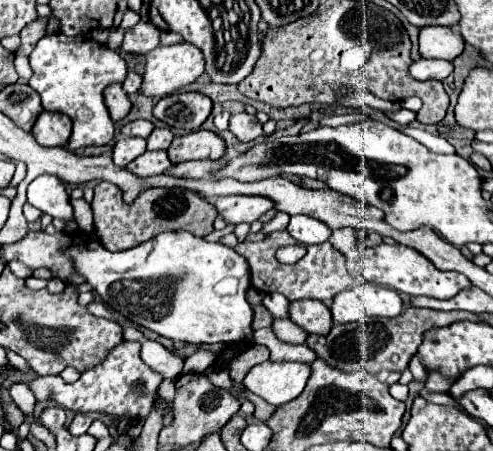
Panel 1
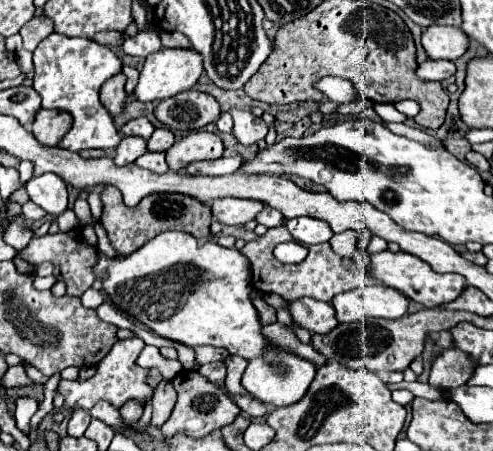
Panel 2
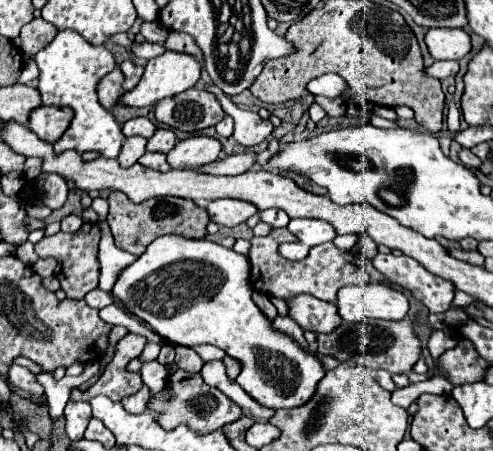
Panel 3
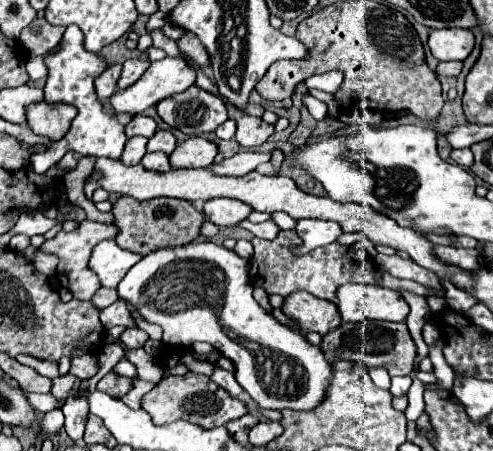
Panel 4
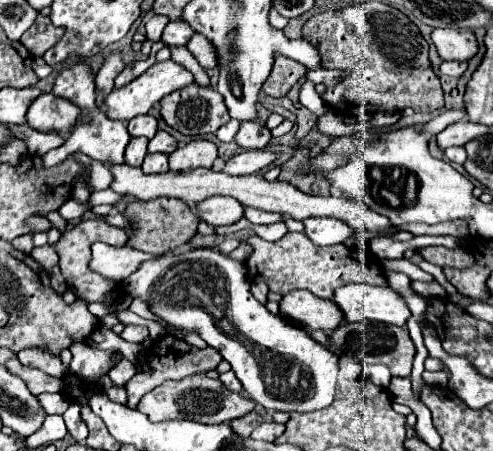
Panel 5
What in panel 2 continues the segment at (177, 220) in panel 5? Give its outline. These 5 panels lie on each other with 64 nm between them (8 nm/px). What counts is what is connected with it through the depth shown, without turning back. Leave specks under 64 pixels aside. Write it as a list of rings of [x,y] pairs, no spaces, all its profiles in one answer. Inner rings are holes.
[[[106,186],[106,190],[102,192],[100,198],[104,202],[104,214],[102,214],[100,222],[104,224],[112,246],[122,254],[136,252],[148,240],[152,240],[156,234],[166,232],[166,230],[182,230],[182,232],[188,232],[196,238],[204,238],[210,234],[210,222],[212,222],[210,208],[198,200],[192,200],[190,196],[184,196],[184,194],[146,196],[138,206],[128,208],[124,204],[122,192],[118,188]]]

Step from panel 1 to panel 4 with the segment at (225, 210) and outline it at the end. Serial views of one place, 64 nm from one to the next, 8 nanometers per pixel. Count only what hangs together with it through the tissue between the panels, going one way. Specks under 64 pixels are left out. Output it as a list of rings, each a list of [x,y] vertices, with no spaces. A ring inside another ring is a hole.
[[[212,198],[204,204],[202,212],[206,220],[214,222],[216,226],[228,228],[228,226],[236,226],[242,220],[246,220],[252,208],[248,208],[248,204],[242,204],[234,198]]]

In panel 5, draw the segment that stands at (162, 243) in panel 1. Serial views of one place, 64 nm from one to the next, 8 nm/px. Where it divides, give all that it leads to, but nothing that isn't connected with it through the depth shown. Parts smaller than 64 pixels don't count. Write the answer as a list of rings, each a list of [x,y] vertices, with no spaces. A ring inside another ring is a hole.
[[[198,248],[180,256],[162,256],[148,260],[138,272],[130,274],[124,282],[124,290],[132,298],[142,298],[150,304],[164,322],[172,326],[170,334],[184,338],[184,332],[196,330],[208,346],[216,348],[226,362],[230,362],[234,374],[242,382],[244,390],[254,402],[272,412],[314,412],[330,406],[336,394],[338,356],[318,344],[304,328],[282,316],[274,316],[250,294],[250,280],[244,262],[232,260],[212,248]]]

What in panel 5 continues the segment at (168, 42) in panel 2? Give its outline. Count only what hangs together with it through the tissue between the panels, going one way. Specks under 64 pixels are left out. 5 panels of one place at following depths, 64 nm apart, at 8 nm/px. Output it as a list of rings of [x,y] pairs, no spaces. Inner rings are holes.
[[[194,34],[186,48],[194,54],[194,58],[200,62],[202,68],[208,70],[208,68],[214,68],[218,64],[218,60],[216,60],[218,54],[216,54],[214,44],[208,42],[208,38],[204,38],[202,34]]]

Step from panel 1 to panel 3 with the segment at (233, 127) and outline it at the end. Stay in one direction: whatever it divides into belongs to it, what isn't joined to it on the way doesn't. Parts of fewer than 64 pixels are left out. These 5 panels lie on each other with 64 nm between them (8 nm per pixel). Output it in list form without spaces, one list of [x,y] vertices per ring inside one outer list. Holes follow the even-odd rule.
[[[204,84],[206,90],[210,90],[214,96],[218,96],[224,112],[228,116],[232,116],[234,120],[234,138],[242,144],[242,146],[256,146],[260,144],[262,140],[266,140],[274,126],[270,120],[262,120],[256,112],[250,112],[250,110],[242,110],[240,106],[236,106],[226,94],[220,92],[220,88],[216,84]]]

